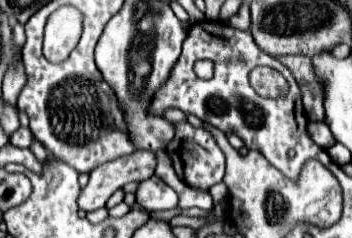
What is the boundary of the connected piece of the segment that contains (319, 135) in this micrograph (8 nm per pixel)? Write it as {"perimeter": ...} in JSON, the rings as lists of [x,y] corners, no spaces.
{"perimeter":[[[310,122],[310,138],[320,146],[320,148],[330,148],[336,144],[334,138],[330,138],[330,128],[326,122]]]}

